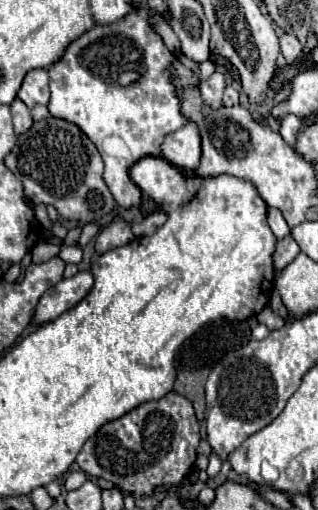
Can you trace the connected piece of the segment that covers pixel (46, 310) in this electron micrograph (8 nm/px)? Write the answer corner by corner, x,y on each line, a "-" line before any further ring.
82,270
72,278
66,278
58,282
58,286
52,286
38,302
34,322
52,322
58,318
58,314
64,314
66,310
74,308
94,286
94,276
90,270

